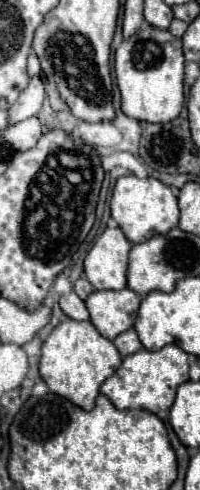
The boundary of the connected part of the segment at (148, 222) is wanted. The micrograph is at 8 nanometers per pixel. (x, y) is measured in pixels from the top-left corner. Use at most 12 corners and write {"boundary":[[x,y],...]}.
{"boundary":[[124,175],[112,219],[132,243],[178,225],[176,195],[154,177]]}

